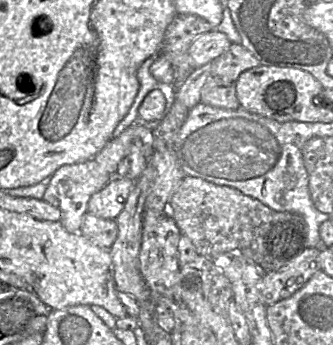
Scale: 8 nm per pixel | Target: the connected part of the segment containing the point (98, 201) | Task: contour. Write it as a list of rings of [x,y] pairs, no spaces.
[[[119,175],[112,176],[100,191],[92,195],[88,202],[88,212],[99,218],[116,220],[134,184],[135,181],[128,178]]]

